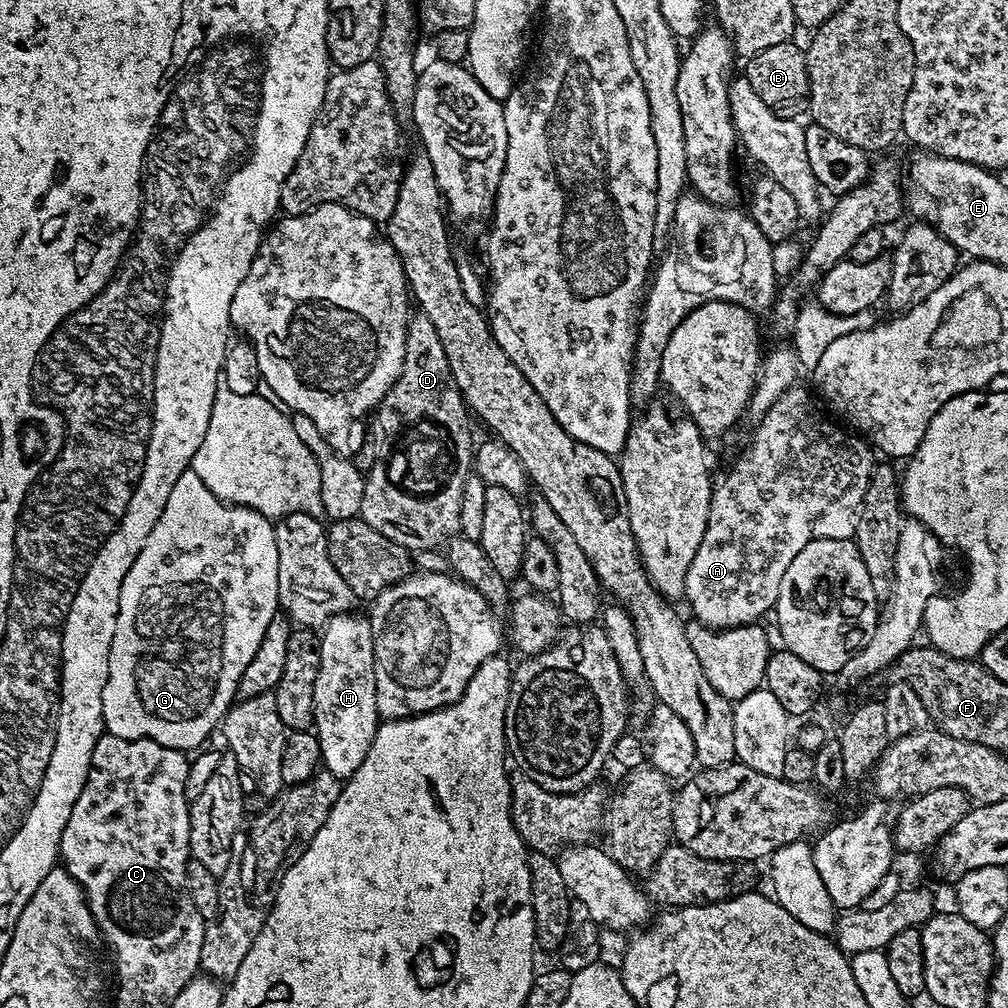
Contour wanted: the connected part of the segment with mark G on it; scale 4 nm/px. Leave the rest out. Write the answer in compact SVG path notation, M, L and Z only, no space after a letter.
M191 470L182 473L178 482L174 482L174 490L170 490L170 498L166 498L166 506L154 522L154 530L150 530L150 538L146 538L146 546L134 558L134 566L126 574L120 591L118 602L118 622L114 630L114 642L108 655L108 677L102 690L102 714L107 735L126 738L127 740L153 740L167 748L177 748L187 753L188 748L199 749L204 739L212 731L221 727L229 708L237 699L236 691L240 685L246 666L257 652L262 638L266 634L266 626L278 615L280 599L278 598L278 546L276 545L276 529L265 517L256 515L246 508L237 508L235 504L225 504L194 474Z

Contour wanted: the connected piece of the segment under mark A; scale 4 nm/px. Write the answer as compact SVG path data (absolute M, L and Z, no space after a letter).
M800 387L785 390L768 413L759 417L760 425L753 430L748 449L737 458L728 477L712 489L706 534L702 534L702 546L698 546L698 554L694 554L694 562L686 572L683 594L692 607L691 615L707 628L721 630L757 623L759 616L775 609L782 574L790 570L790 562L806 545L815 540L855 537L856 511L874 467L873 449L867 440L845 430L835 419L827 420L816 409L813 393Z

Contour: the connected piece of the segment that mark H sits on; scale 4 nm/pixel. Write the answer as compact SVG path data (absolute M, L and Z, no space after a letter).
M351 611L342 613L341 616L334 616L327 624L323 625L320 637L320 669L318 678L314 682L314 733L320 743L321 761L323 767L330 774L334 774L336 779L344 782L349 776L352 776L362 766L366 754L370 750L370 742L374 742L374 734L378 727L378 717L376 715L376 679L374 678L374 642L372 641L372 621L367 615L352 616Z

